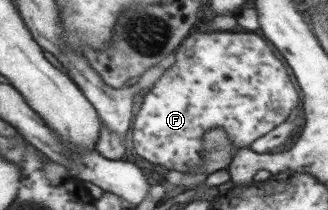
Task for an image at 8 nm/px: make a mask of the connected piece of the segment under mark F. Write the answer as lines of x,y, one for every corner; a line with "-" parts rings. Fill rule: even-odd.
206,32
206,34
192,34
186,41
182,43
181,48
175,54
175,62
169,68
164,70
165,73
154,83
154,86
150,87
150,91
146,94
143,106
140,106
138,114
134,117
134,128
132,128
132,144
134,144
134,150
138,156
146,158
148,162
152,164
160,164
164,170
175,170
176,172
190,172
190,170
198,170
200,164
202,164
203,158
200,158
200,150
202,150
202,136
210,130
210,128
222,128
230,142
232,142
232,148
234,152
240,150
240,148
250,148
250,144
254,140
258,140
260,136
268,134
272,130
276,129
278,124
282,124
292,108
296,108
296,104
300,102
300,94
298,90
294,88
294,82
290,80
290,74
286,70
286,66
276,58
274,50
270,48
270,44
256,36
256,34
242,34
242,32

